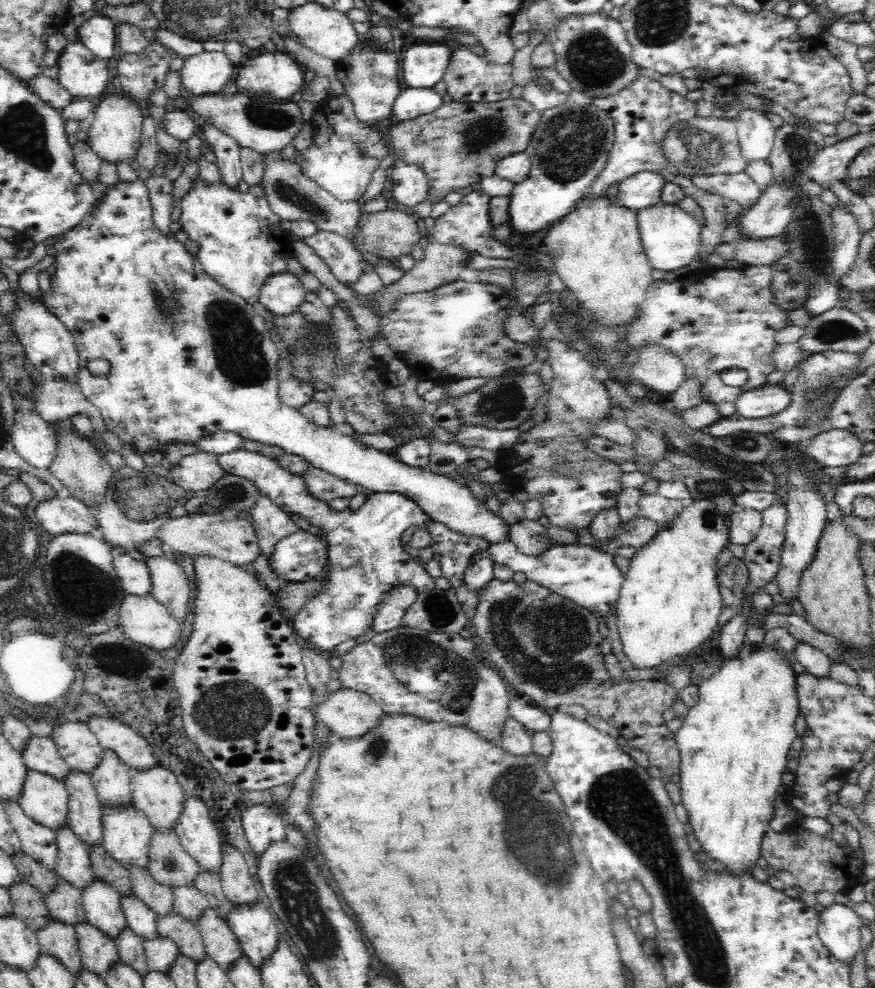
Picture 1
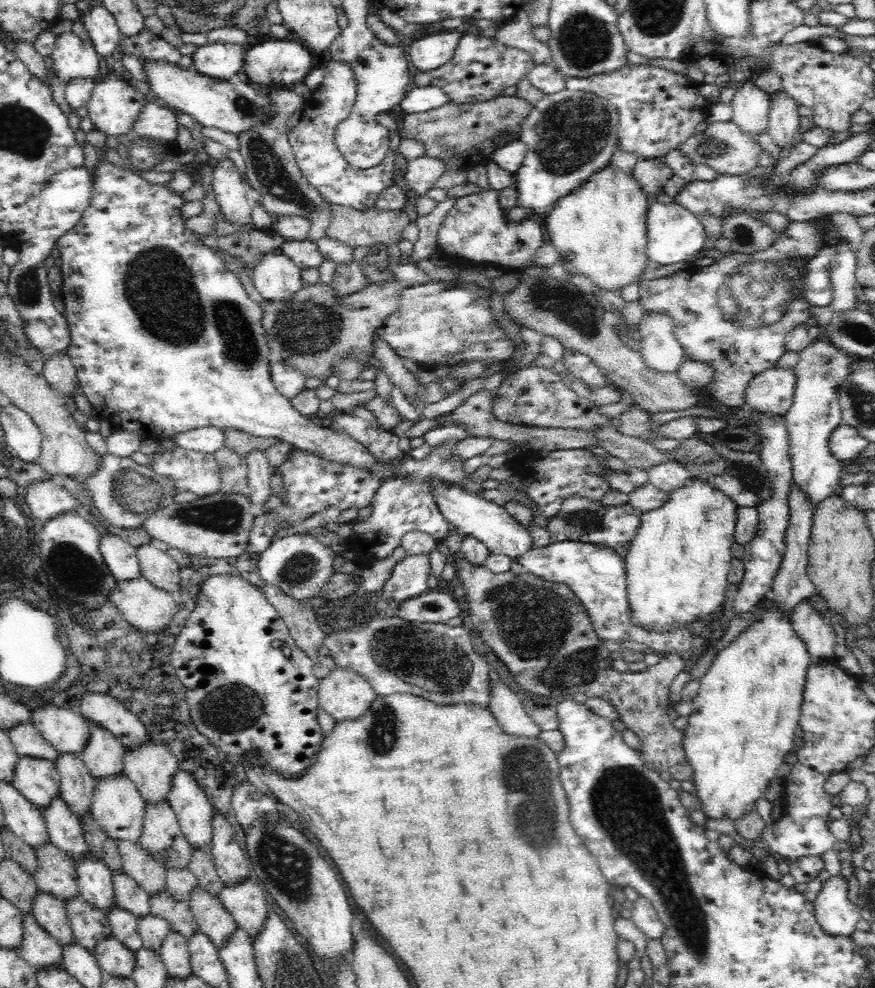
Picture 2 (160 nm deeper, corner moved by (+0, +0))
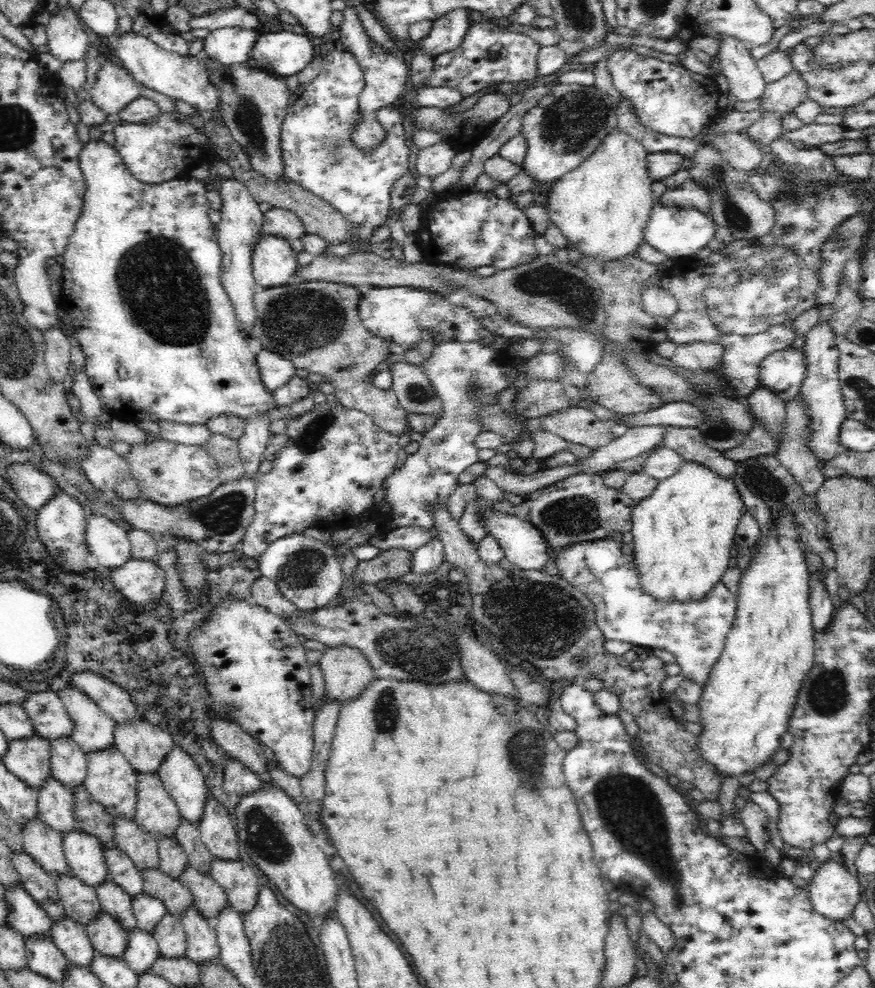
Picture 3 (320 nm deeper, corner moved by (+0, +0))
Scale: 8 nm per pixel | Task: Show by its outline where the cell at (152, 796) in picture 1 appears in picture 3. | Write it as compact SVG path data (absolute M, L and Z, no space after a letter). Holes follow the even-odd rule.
M144 717L138 718L137 722L126 722L115 728L115 744L121 754L136 770L136 774L157 774L162 762L166 760L168 752L174 750L175 742L170 733L160 729L160 726L146 722Z

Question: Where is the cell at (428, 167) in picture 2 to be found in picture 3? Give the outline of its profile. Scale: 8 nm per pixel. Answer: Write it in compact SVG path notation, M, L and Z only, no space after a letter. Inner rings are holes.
M444 143L433 144L419 150L416 160L416 172L430 179L446 172L450 168L456 150Z

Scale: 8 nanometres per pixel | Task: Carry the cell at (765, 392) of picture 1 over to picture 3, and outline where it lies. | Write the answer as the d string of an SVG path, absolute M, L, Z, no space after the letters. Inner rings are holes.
M790 347L767 356L760 364L757 380L763 390L776 394L786 404L798 396L804 376L802 348Z

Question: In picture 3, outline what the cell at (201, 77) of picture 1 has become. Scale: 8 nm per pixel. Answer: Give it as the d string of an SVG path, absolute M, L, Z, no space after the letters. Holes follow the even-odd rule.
M218 28L210 32L203 44L203 54L224 65L250 61L259 30L255 28Z

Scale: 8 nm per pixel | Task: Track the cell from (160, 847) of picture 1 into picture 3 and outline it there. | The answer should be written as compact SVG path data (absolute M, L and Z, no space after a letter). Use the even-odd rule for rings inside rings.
M158 773L138 775L138 781L135 821L156 840L160 835L175 837L181 814Z

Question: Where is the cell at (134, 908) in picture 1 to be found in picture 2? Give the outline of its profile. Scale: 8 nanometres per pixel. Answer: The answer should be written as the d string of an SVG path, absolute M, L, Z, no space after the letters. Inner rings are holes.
M123 869L112 871L115 904L132 912L137 918L142 918L151 913L149 896L144 889Z

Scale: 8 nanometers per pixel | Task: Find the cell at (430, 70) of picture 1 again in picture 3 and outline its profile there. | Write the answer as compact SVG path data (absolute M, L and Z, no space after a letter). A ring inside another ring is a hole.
M471 10L448 12L447 15L434 21L432 30L428 36L422 39L420 48L432 57L443 55L454 50L467 36L471 28L469 20Z

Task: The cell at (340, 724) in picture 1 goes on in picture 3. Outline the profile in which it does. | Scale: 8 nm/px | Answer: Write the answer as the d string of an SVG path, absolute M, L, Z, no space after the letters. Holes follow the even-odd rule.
M327 648L322 653L319 666L323 673L325 694L329 702L336 702L338 707L359 698L375 677L364 655L354 648Z

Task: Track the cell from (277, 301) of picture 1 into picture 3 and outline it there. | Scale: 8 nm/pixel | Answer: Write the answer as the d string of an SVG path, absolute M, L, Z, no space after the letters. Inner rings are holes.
M262 233L253 247L252 268L260 288L287 286L298 272L296 251L289 241Z

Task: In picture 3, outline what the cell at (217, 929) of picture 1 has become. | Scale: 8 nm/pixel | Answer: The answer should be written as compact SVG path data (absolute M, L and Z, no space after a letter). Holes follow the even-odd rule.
M190 864L185 866L179 879L192 893L192 902L198 913L215 929L220 914L226 910L224 906L229 903L224 889L210 874L204 875Z

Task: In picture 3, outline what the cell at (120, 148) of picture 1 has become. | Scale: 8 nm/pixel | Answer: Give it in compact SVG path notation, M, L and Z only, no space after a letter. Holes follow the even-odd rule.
M104 61L97 73L94 88L88 91L92 101L108 114L126 110L136 98L140 98L141 85L124 68L111 61Z

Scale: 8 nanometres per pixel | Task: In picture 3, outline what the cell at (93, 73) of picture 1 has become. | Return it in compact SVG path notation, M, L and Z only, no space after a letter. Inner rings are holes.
M64 6L60 12L52 14L45 27L48 48L62 64L79 62L85 58L90 38L71 6Z

